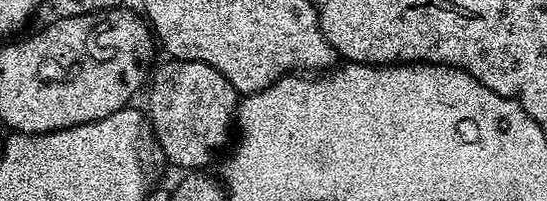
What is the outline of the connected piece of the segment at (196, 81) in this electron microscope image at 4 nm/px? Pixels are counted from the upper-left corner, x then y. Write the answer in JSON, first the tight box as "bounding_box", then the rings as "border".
{"bounding_box":[148,58,240,170],"border":[[[173,58],[165,61],[167,64],[162,64],[158,69],[155,67],[152,72],[152,79],[148,84],[148,92],[150,88],[150,110],[148,109],[148,121],[153,129],[153,136],[157,141],[157,147],[160,149],[161,155],[166,155],[166,160],[170,164],[175,164],[178,168],[186,168],[182,170],[202,170],[206,163],[214,156],[214,151],[231,136],[232,129],[236,124],[236,113],[240,103],[240,93],[234,89],[228,82],[228,78],[224,78],[224,74],[220,74],[220,70],[212,70],[212,66],[208,66],[204,62],[192,62],[191,60],[175,60]]]}

